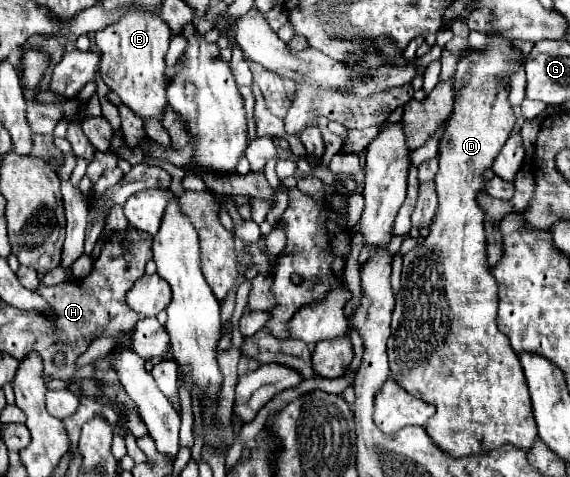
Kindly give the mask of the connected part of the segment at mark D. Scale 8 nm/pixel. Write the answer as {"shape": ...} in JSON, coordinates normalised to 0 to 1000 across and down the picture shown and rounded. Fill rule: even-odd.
{"shape":[[[861,73],[858,94],[847,99],[847,107],[830,103],[819,124],[802,132],[798,229],[774,291],[770,358],[763,367],[770,438],[756,468],[753,497],[739,501],[728,522],[707,535],[707,597],[693,623],[686,706],[679,719],[686,790],[725,832],[739,832],[739,841],[753,841],[767,853],[763,870],[746,887],[746,904],[760,929],[791,958],[844,954],[886,933],[900,933],[904,941],[932,941],[942,920],[942,891],[935,883],[928,820],[921,807],[921,786],[914,782],[911,748],[868,677],[872,593],[851,547],[851,447],[833,426],[833,409],[851,388],[844,363],[865,346],[904,262],[889,191],[893,161],[907,136],[918,136],[918,115],[900,107],[896,86]]]}

